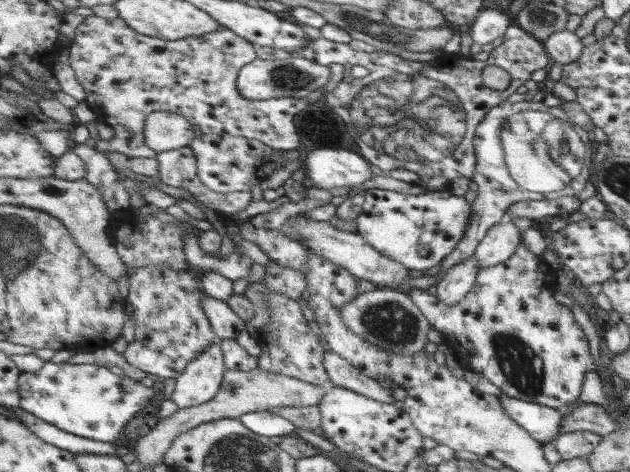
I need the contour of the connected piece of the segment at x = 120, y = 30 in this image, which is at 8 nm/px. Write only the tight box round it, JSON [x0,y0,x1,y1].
[68,16,310,158]

